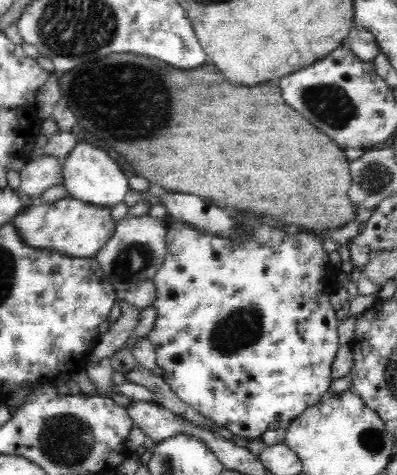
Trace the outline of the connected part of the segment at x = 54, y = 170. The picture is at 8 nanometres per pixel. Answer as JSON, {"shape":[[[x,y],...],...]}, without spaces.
{"shape":[[[45,154],[29,159],[19,175],[21,183],[18,191],[24,191],[37,201],[49,187],[63,181],[63,166],[58,159]]]}

